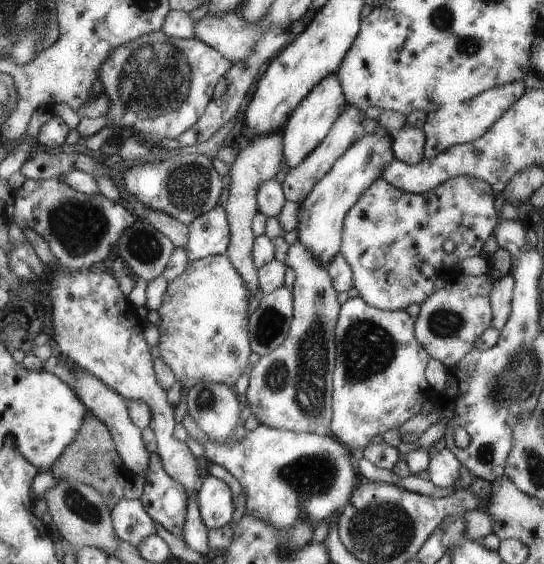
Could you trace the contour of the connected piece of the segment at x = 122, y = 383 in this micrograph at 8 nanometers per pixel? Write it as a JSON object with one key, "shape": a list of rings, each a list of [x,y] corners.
{"shape":[[[51,272],[46,283],[52,302],[52,328],[55,344],[60,352],[73,360],[104,385],[107,385],[125,400],[143,401],[150,410],[149,428],[156,438],[156,453],[163,470],[180,485],[184,486],[187,498],[196,496],[197,462],[186,443],[175,440],[171,434],[175,420],[174,407],[167,402],[166,392],[151,368],[149,346],[143,340],[141,320],[131,312],[133,306],[121,294],[115,278],[107,272]]]}

